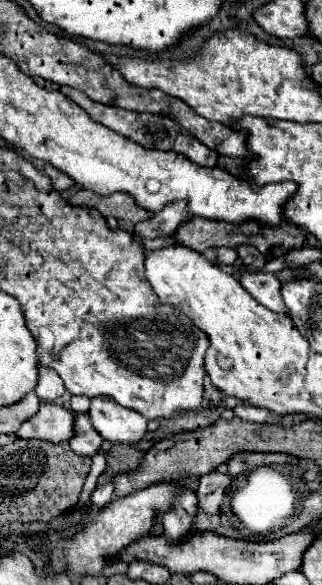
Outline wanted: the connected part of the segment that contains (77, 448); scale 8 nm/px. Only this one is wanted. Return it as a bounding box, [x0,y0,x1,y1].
[70,414,100,456]

